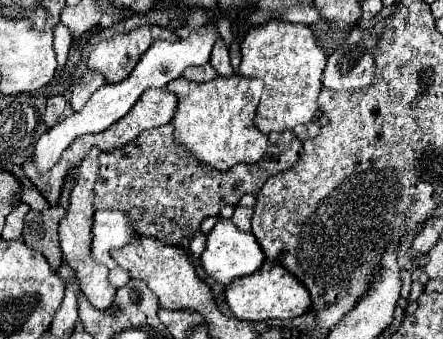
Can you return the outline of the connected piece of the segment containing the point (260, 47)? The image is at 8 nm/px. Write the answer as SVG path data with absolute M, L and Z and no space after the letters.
M268 20L266 24L252 26L248 34L244 36L242 44L242 62L238 68L238 74L242 76L256 76L264 80L264 92L258 104L256 112L256 128L264 134L270 132L282 132L282 130L292 130L296 124L306 124L314 118L318 112L318 94L322 90L322 76L324 76L324 66L326 66L326 52L316 44L316 38L312 30L306 24L292 24L286 20Z

